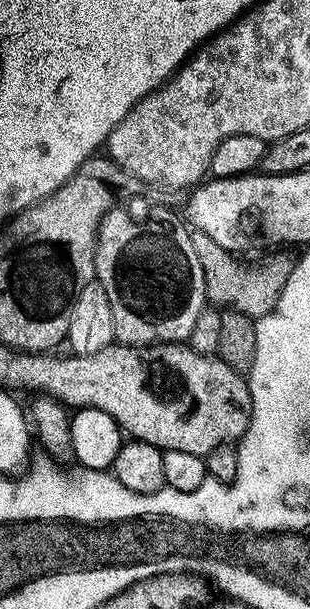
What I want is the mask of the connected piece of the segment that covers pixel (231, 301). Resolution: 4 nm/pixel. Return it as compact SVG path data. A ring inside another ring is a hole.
M201 232L194 234L195 244L199 251L201 267L205 271L205 283L208 294L219 296L223 307L230 307L234 312L243 313L246 317L258 319L275 310L277 299L291 274L292 262L283 257L275 257L258 269L255 265L246 265L236 254L219 249L209 235Z

